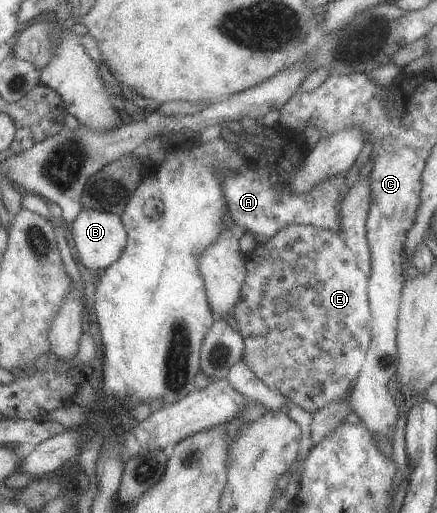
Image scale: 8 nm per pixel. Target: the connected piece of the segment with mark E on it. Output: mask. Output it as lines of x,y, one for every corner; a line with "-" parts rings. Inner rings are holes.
291,224
280,229
271,236
266,245
254,254
246,256
245,275
242,286
240,287
240,298
233,306
231,316
235,319
238,334
242,337
243,349
242,364
259,380
267,389
281,394
292,404
301,407
304,411
312,414
325,404
337,401
347,394
351,384
354,384
355,374
360,371
355,370
355,362
361,362
363,365
366,349
368,348
370,338
371,316
368,310
368,300
366,296
366,278
363,278
355,266
351,252
344,244
344,240
339,233
329,233
324,229
317,229
308,225

